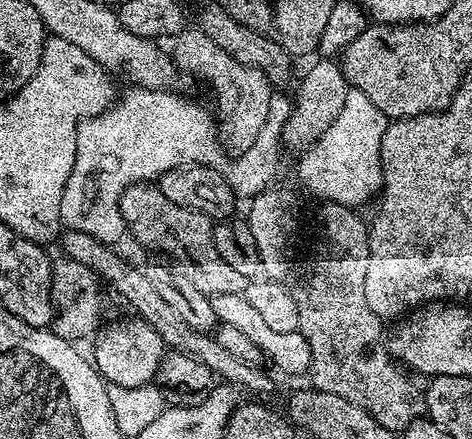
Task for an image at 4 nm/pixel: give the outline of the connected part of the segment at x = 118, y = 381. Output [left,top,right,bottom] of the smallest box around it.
[91,316,166,386]

